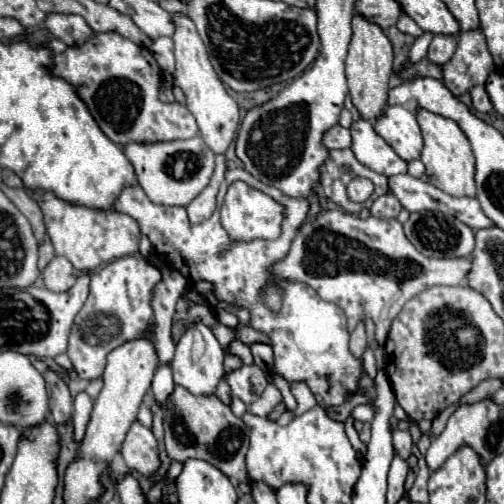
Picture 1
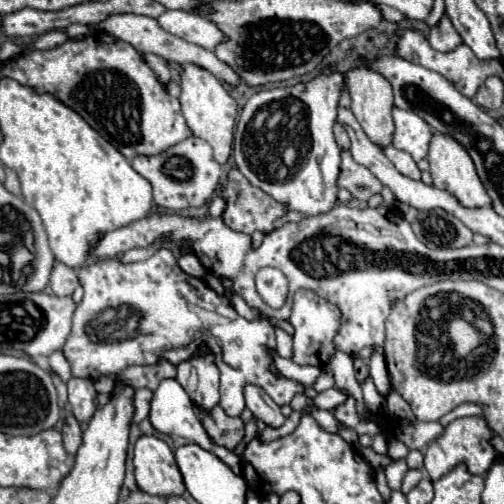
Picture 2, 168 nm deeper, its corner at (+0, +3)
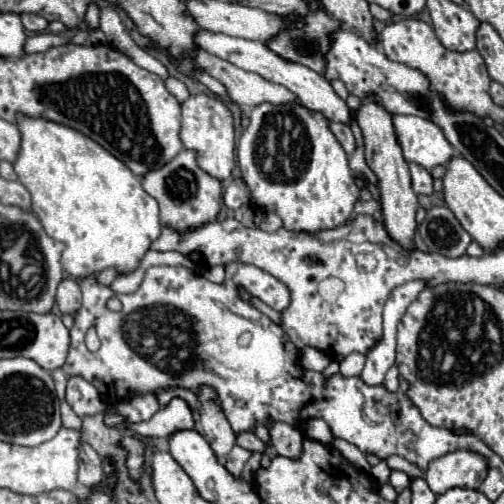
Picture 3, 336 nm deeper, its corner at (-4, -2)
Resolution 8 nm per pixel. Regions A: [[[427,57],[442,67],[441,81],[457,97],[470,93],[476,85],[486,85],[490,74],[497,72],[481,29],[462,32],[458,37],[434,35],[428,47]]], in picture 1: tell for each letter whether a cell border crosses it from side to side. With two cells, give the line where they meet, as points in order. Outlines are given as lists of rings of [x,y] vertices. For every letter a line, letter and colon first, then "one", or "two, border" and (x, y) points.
A: two, border (457, 37), (453, 54), (447, 62), (440, 66)

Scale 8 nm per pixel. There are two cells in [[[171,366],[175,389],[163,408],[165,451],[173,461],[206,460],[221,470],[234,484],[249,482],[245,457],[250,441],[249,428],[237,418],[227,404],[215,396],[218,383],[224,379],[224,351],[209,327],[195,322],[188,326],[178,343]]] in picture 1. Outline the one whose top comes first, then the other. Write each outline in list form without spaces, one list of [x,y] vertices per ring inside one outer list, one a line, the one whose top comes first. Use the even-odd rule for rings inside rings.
[[[201,321],[195,322],[195,324],[188,326],[175,345],[175,356],[169,364],[175,385],[186,388],[195,396],[215,394],[218,383],[224,379],[226,373],[224,351],[211,329],[202,324]]]
[[[175,385],[173,394],[169,396],[166,405],[163,407],[164,415],[164,445],[165,451],[173,461],[184,463],[188,459],[206,460],[213,467],[221,470],[234,484],[239,482],[249,482],[246,471],[245,457],[247,455],[250,441],[249,428],[244,421],[237,418],[227,404],[224,404],[215,394],[209,396],[195,396],[186,388]]]

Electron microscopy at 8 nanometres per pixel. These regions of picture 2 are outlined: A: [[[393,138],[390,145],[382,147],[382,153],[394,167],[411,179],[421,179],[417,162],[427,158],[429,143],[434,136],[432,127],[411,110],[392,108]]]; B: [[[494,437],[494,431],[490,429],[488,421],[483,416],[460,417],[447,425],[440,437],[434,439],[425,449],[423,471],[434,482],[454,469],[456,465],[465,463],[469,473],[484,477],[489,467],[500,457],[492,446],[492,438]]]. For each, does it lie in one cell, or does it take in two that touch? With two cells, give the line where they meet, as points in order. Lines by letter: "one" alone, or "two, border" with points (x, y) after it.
A: two, border (391, 143), (393, 146), (407, 152), (416, 162)
B: one

